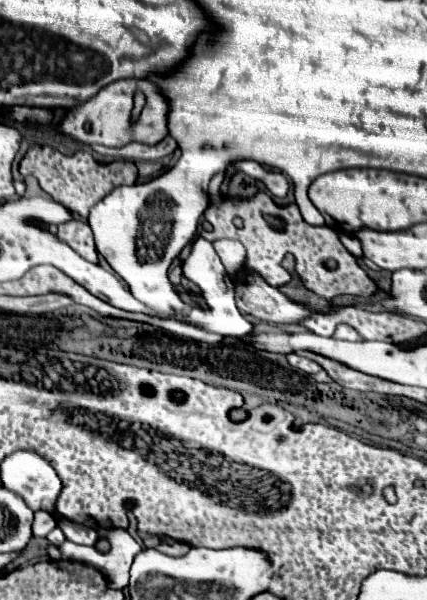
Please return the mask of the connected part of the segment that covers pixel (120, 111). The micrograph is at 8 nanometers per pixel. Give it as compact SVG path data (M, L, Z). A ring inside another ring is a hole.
M121 79L121 81L115 81L107 87L103 87L95 97L67 109L67 115L61 119L61 123L57 127L59 133L73 137L73 139L87 143L87 145L99 143L105 147L123 147L131 141L145 143L145 145L157 145L159 141L163 141L169 135L169 129L167 129L167 113L169 113L167 97L161 93L161 89L155 83L141 81L141 91L145 93L147 103L145 103L139 119L133 121L131 109L133 109L133 95L137 89L139 89L137 79L127 79L127 81ZM87 123L91 125L89 131L85 129Z

